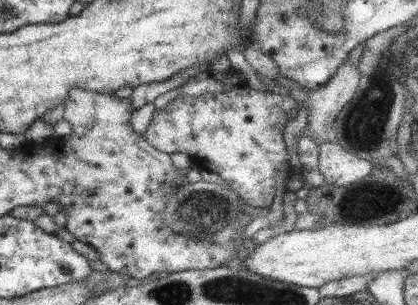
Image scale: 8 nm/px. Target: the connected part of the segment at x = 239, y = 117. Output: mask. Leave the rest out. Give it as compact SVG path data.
M242 85L242 86L240 86L240 87L235 87L235 88L234 88L234 89L227 89L227 90L226 90L226 91L221 91L221 92L220 92L220 93L203 93L203 94L202 94L202 95L178 95L178 96L177 96L177 97L176 97L176 98L174 98L174 99L172 99L172 100L170 100L170 101L169 101L169 102L168 102L168 104L166 104L166 107L164 107L164 109L160 109L160 110L154 110L154 112L153 112L153 113L152 113L152 117L151 117L151 120L150 120L150 121L149 121L149 124L148 124L148 126L147 126L147 128L146 128L146 131L145 131L145 132L144 132L144 133L143 133L143 134L142 134L142 136L143 136L143 138L144 138L144 139L145 139L145 140L146 140L146 141L147 141L147 142L148 142L148 143L149 143L149 144L150 144L150 145L151 145L151 146L152 146L152 147L154 147L154 149L156 149L156 151L161 151L161 152L162 152L162 153L166 153L166 154L170 154L170 153L185 153L185 154L186 154L186 155L187 155L187 156L189 156L189 157L190 157L190 159L192 159L192 161L194 161L194 164L195 164L195 167L196 167L196 168L198 168L198 169L200 169L200 168L202 168L202 169L208 169L208 170L209 170L209 171L212 171L212 173L216 173L216 175L219 175L219 176L220 176L220 179L222 179L222 181L224 181L224 183L226 183L226 185L228 185L228 187L230 187L230 189L231 189L231 190L232 190L232 191L233 191L233 192L234 192L234 193L235 193L235 194L236 194L236 195L237 195L237 196L238 196L238 197L241 197L241 199L242 199L242 201L243 201L243 203L244 203L244 204L246 204L246 206L250 206L250 207L266 207L266 206L269 206L269 205L270 205L270 203L272 203L272 197L274 197L274 177L275 177L275 173L276 173L276 171L277 171L277 170L278 170L278 169L279 169L279 168L280 168L280 167L281 167L281 162L282 162L282 161L283 161L283 160L284 160L284 161L286 161L286 164L287 164L287 167L289 167L289 166L288 166L288 162L287 162L287 160L286 160L286 156L287 156L287 155L286 155L286 152L285 152L285 150L284 150L284 148L285 148L285 147L284 147L284 141L283 141L283 140L282 140L282 131L283 131L283 129L284 129L284 126L285 126L285 124L286 124L286 123L285 123L285 121L284 121L284 118L285 118L285 117L292 117L292 118L293 118L293 117L294 117L294 116L296 116L296 113L297 113L297 108L298 108L298 105L297 105L297 104L296 104L296 103L295 103L295 102L294 102L294 101L293 101L293 100L292 100L292 99L291 99L291 98L289 98L289 97L288 97L288 96L287 96L287 94L285 94L285 96L282 96L282 94L280 94L280 93L278 93L278 92L277 92L277 91L276 91L276 90L274 90L274 91L272 91L272 94L268 94L268 92L259 92L259 91L258 91L258 90L254 90L254 89L251 89L251 88L249 88L249 87L248 87L248 86L247 86L247 85Z

